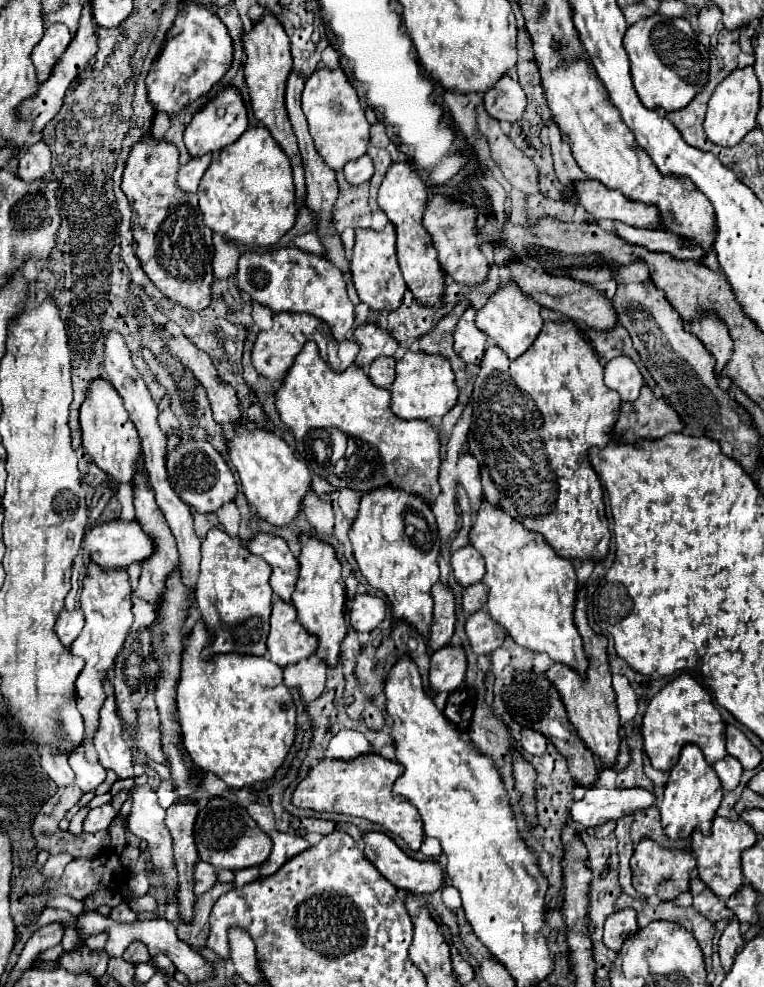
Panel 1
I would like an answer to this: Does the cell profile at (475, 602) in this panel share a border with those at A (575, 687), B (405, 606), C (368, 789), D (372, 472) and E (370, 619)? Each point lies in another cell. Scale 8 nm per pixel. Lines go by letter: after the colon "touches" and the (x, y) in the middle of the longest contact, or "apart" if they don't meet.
A: apart
B: apart
C: apart
D: apart
E: apart

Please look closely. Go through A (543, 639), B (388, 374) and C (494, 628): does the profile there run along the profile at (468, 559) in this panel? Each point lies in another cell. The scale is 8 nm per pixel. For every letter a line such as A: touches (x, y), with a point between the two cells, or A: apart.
A: touches (482, 557)
B: apart
C: apart

